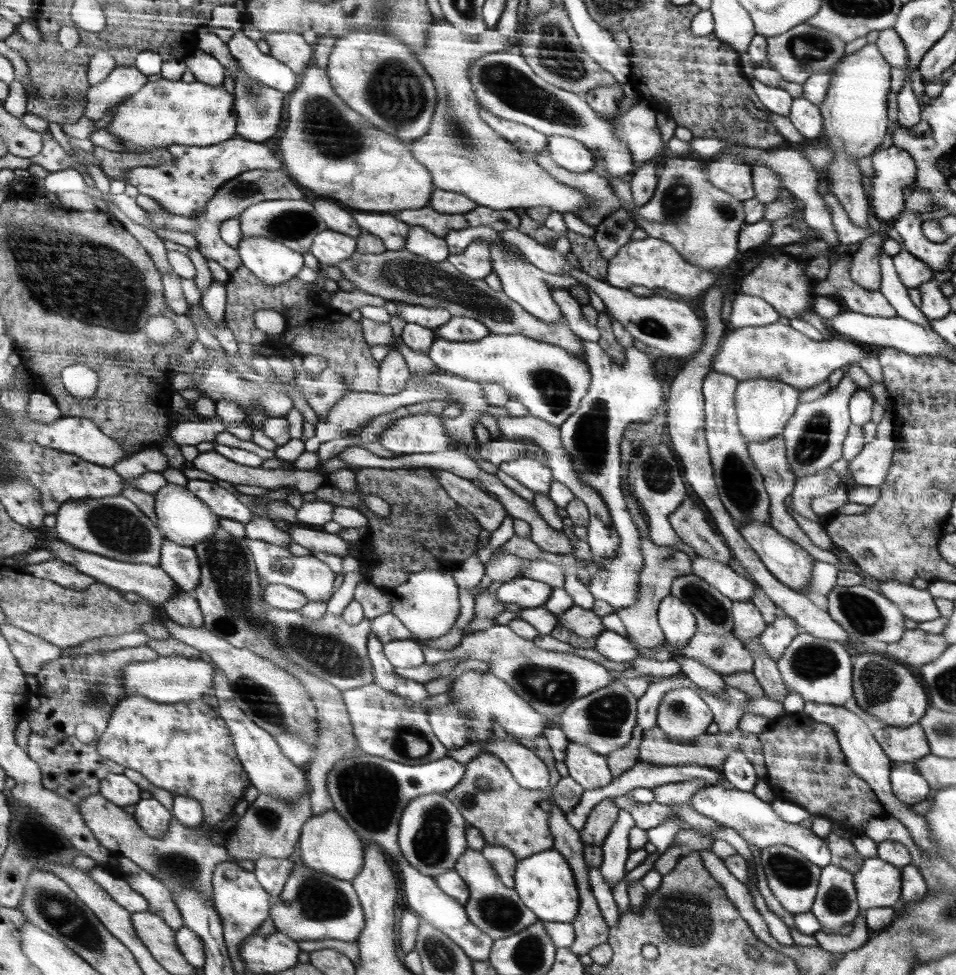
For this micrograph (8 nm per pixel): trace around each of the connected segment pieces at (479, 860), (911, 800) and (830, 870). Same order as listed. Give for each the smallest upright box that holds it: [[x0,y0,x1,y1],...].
[[455,847,539,941],[891,763,930,805],[810,863,861,934]]

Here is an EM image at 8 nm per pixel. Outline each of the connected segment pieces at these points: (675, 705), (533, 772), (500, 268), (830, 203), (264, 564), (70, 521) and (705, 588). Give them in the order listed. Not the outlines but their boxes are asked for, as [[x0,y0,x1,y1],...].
[[656,688,715,744],[447,735,549,790],[490,243,581,322],[823,190,876,246],[247,538,335,601],[58,495,167,565],[671,573,733,636]]

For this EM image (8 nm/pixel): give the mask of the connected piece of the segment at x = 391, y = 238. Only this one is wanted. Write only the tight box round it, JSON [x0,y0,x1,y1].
[351,212,409,250]

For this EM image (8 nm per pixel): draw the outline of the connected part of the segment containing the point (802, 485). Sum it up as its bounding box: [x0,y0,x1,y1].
[789,467,849,521]

